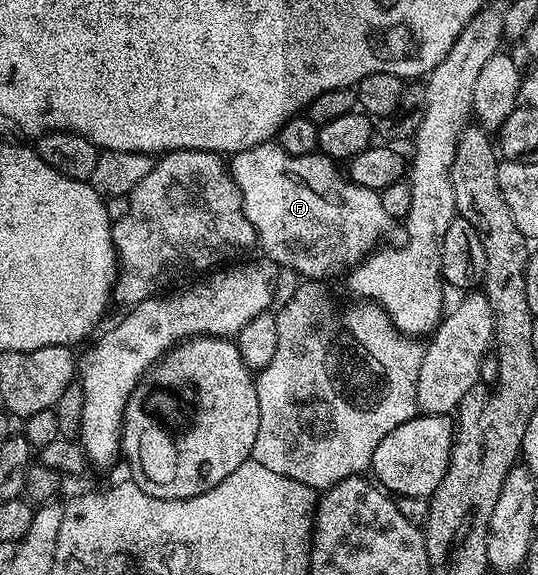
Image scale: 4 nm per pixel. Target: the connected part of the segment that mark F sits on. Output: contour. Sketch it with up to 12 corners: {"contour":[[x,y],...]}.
{"contour":[[271,139],[229,158],[258,245],[302,279],[396,225],[377,189]]}

